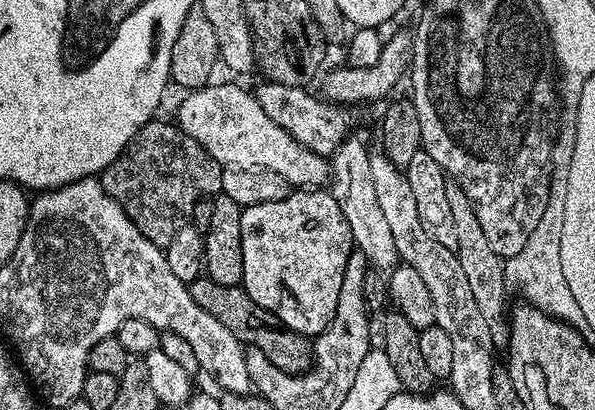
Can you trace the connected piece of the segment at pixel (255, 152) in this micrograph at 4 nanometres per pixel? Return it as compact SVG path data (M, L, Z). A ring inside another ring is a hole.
M208 83L201 89L186 94L187 97L179 105L179 118L177 124L183 132L188 133L217 163L228 169L268 169L281 175L293 187L323 187L328 184L331 176L331 166L328 158L309 151L289 131L277 127L265 111L261 111L261 103L255 98L254 92L249 88L242 89L239 85L215 85Z

